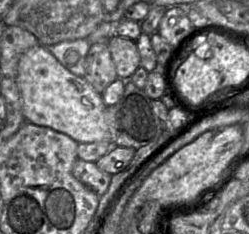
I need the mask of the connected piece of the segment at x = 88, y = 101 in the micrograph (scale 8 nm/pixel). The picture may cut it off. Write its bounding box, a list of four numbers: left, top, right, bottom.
[16,45,112,143]

